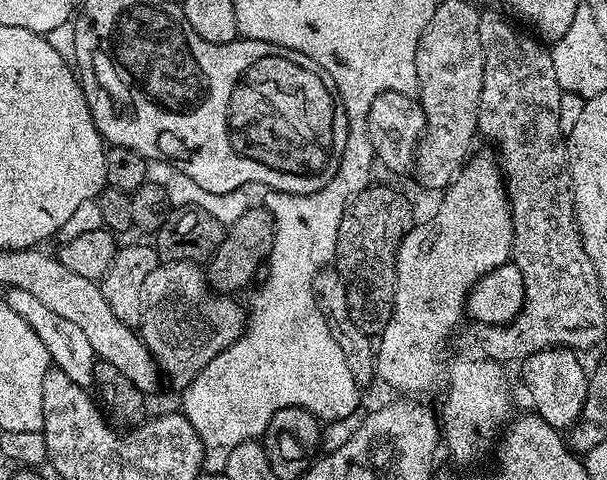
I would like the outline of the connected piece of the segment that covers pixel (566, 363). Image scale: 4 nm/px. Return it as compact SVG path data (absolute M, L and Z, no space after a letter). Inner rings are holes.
M568 347L540 350L524 359L523 382L533 404L534 413L555 427L566 431L577 422L584 410L586 392L589 390L588 371L584 370L576 351Z

